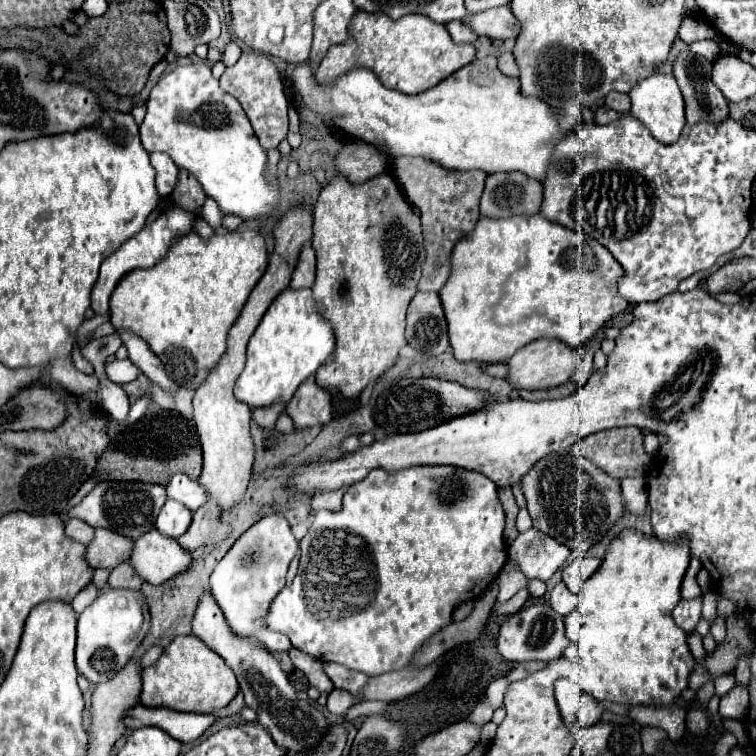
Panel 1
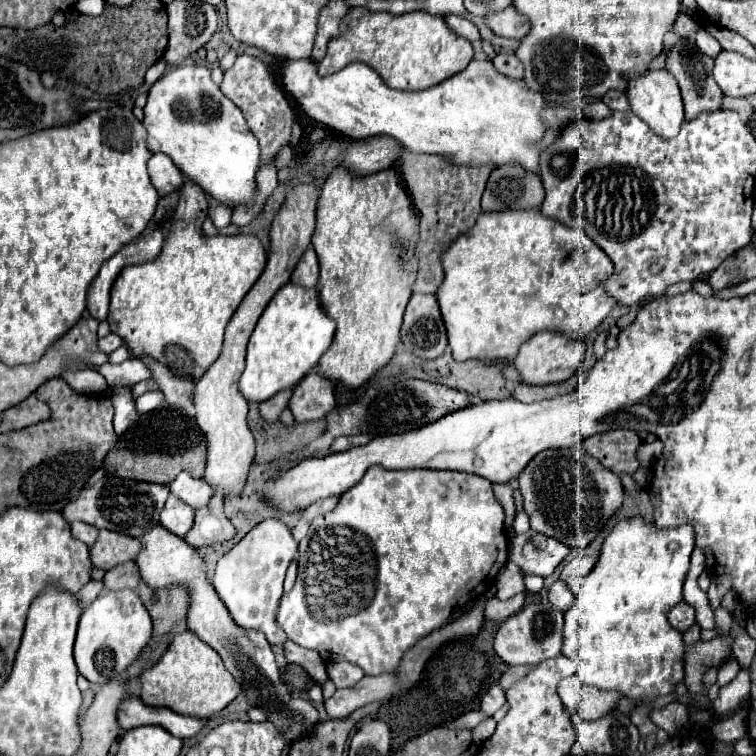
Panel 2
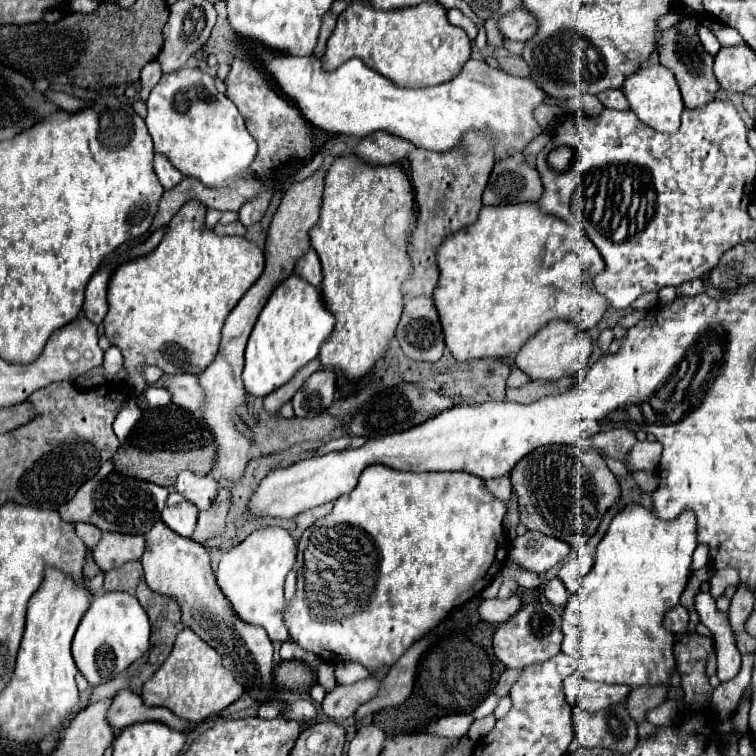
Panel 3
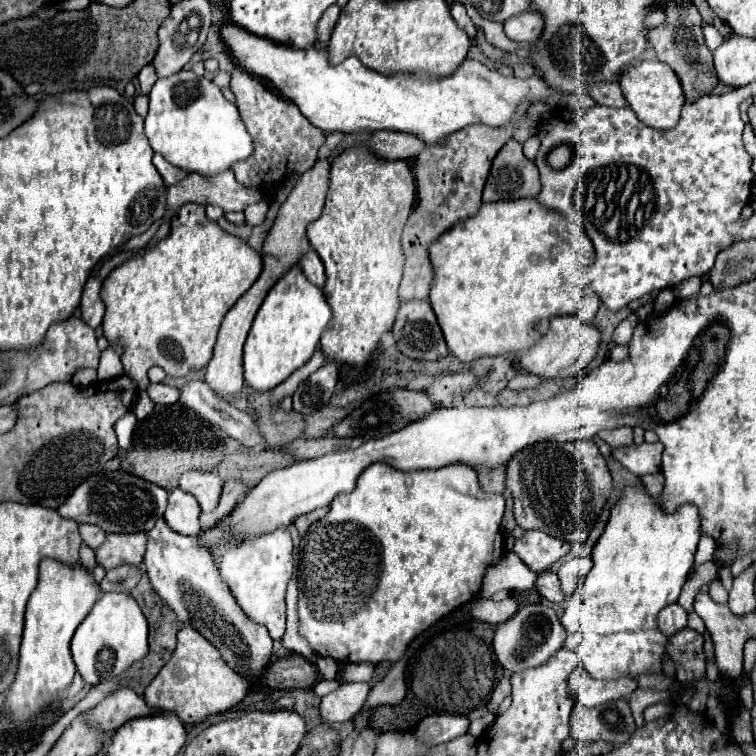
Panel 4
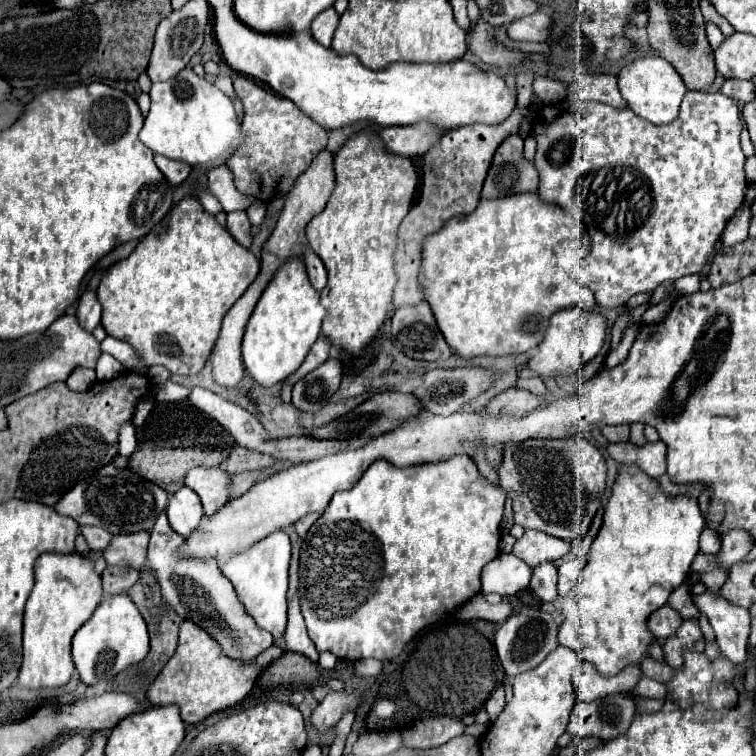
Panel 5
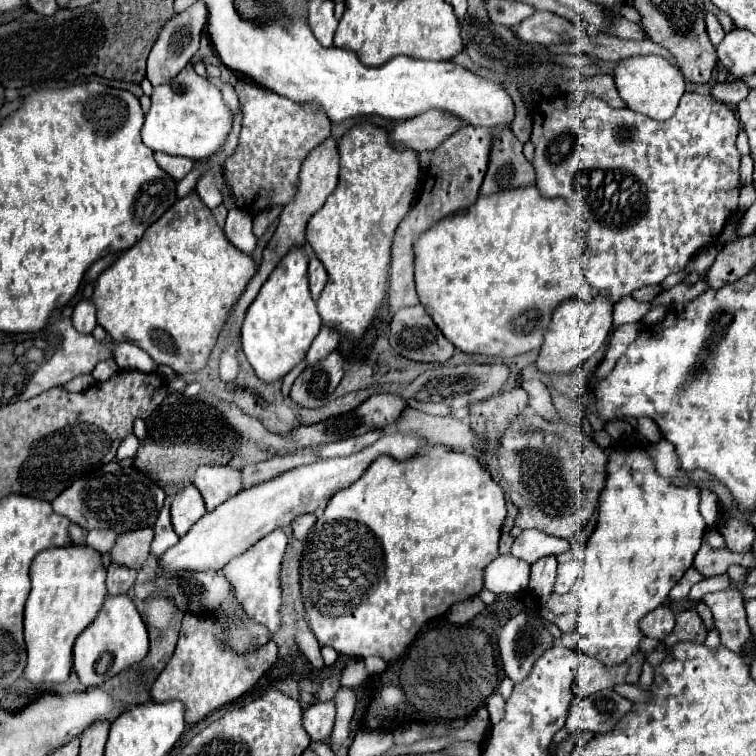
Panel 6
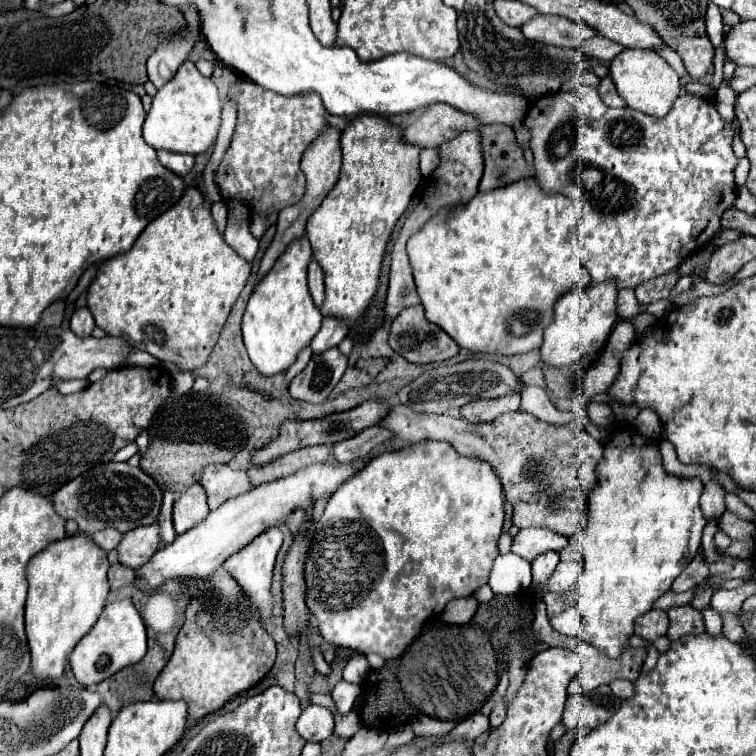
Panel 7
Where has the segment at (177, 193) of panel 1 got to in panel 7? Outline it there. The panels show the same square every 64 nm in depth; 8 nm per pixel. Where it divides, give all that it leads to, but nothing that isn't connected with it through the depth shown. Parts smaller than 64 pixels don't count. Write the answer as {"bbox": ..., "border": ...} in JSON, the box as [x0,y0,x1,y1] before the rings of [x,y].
{"bbox":[86,186,252,372],"border":[[[188,186],[178,204],[152,220],[128,252],[98,264],[96,276],[88,286],[86,306],[92,312],[96,326],[106,334],[122,336],[128,344],[146,350],[160,362],[174,362],[182,370],[192,372],[202,368],[208,360],[234,302],[246,286],[250,268],[252,266],[242,260],[216,230],[200,190]]]}

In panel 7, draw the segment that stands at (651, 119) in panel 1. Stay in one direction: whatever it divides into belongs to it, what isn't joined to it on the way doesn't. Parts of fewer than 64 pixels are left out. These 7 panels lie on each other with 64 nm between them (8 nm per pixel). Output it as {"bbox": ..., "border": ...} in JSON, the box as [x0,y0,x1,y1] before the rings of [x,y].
{"bbox":[608,48,680,116],"border":[[[628,48],[614,56],[608,64],[610,78],[618,90],[618,94],[624,98],[626,106],[640,110],[650,116],[666,116],[672,108],[672,102],[678,98],[680,92],[680,76],[670,68],[670,64],[654,50],[642,50],[642,48]]]}

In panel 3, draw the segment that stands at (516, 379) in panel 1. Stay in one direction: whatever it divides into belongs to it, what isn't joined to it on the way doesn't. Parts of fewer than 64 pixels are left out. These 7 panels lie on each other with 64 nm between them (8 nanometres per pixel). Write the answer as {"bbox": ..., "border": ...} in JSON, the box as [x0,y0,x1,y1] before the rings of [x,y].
{"bbox":[516,320,592,380],"border":[[[552,320],[542,328],[534,338],[530,338],[516,356],[516,366],[526,372],[532,380],[558,380],[564,376],[574,376],[588,364],[592,356],[592,338],[590,334],[576,326],[574,322]]]}

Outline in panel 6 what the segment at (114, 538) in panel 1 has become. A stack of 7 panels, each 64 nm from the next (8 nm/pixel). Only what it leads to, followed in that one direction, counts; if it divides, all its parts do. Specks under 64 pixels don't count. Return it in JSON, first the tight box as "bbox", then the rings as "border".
{"bbox":[112,528,154,570],"border":[[[140,528],[134,532],[120,534],[116,546],[112,548],[112,562],[124,564],[132,570],[140,570],[150,556],[150,544],[154,538],[152,528]]]}

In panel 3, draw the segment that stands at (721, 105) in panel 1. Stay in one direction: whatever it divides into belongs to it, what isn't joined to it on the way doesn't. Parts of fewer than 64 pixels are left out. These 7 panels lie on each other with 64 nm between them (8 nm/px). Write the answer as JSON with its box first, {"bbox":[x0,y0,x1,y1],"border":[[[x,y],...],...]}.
{"bbox":[656,12,718,110],"border":[[[682,12],[682,22],[672,30],[662,32],[656,40],[656,46],[658,46],[658,52],[660,52],[660,64],[664,64],[666,68],[670,68],[674,72],[678,86],[682,90],[684,106],[690,108],[690,110],[710,102],[712,98],[716,98],[716,90],[718,90],[718,80],[712,72],[714,58],[704,50],[700,38],[696,34],[696,26],[698,26],[698,20],[692,14]]]}

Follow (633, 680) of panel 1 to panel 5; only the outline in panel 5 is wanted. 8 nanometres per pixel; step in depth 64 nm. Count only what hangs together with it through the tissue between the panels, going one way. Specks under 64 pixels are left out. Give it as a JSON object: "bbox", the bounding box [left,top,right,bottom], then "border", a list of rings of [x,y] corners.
{"bbox":[560,464,706,676],"border":[[[622,464],[604,506],[602,526],[590,546],[588,564],[580,576],[580,582],[572,588],[576,606],[566,612],[566,620],[560,626],[560,646],[576,650],[604,676],[614,676],[628,664],[640,662],[654,640],[646,620],[654,610],[668,602],[670,592],[690,574],[690,564],[700,550],[698,540],[704,526],[706,522],[700,514],[696,498],[684,494],[668,496],[660,488],[658,480],[650,478],[644,470],[634,464]]]}

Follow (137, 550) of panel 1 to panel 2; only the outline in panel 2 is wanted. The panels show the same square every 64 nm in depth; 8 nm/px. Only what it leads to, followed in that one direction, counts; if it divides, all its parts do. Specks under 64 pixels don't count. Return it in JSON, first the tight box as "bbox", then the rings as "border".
{"bbox":[136,524,318,742],"border":[[[158,524],[142,536],[142,550],[136,558],[136,564],[140,566],[140,574],[150,588],[188,586],[188,628],[220,654],[226,670],[244,686],[248,702],[266,710],[270,714],[268,720],[274,722],[278,730],[284,730],[290,742],[300,740],[310,732],[310,726],[318,724],[318,710],[312,706],[312,702],[290,696],[286,684],[282,682],[280,668],[274,662],[274,652],[264,634],[260,634],[258,630],[240,630],[240,626],[232,622],[228,608],[224,606],[224,602],[220,602],[220,596],[216,594],[212,582],[206,578],[206,562],[198,548],[186,544],[182,538]]]}

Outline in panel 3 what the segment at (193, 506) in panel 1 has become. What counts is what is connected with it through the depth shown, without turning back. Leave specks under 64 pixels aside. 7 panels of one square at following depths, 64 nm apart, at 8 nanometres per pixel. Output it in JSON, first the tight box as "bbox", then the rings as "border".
{"bbox":[176,472,218,510],"border":[[[182,472],[176,480],[176,490],[188,498],[190,502],[194,502],[198,506],[198,510],[208,510],[218,494],[218,480],[210,474],[206,476],[196,476],[194,472]]]}

